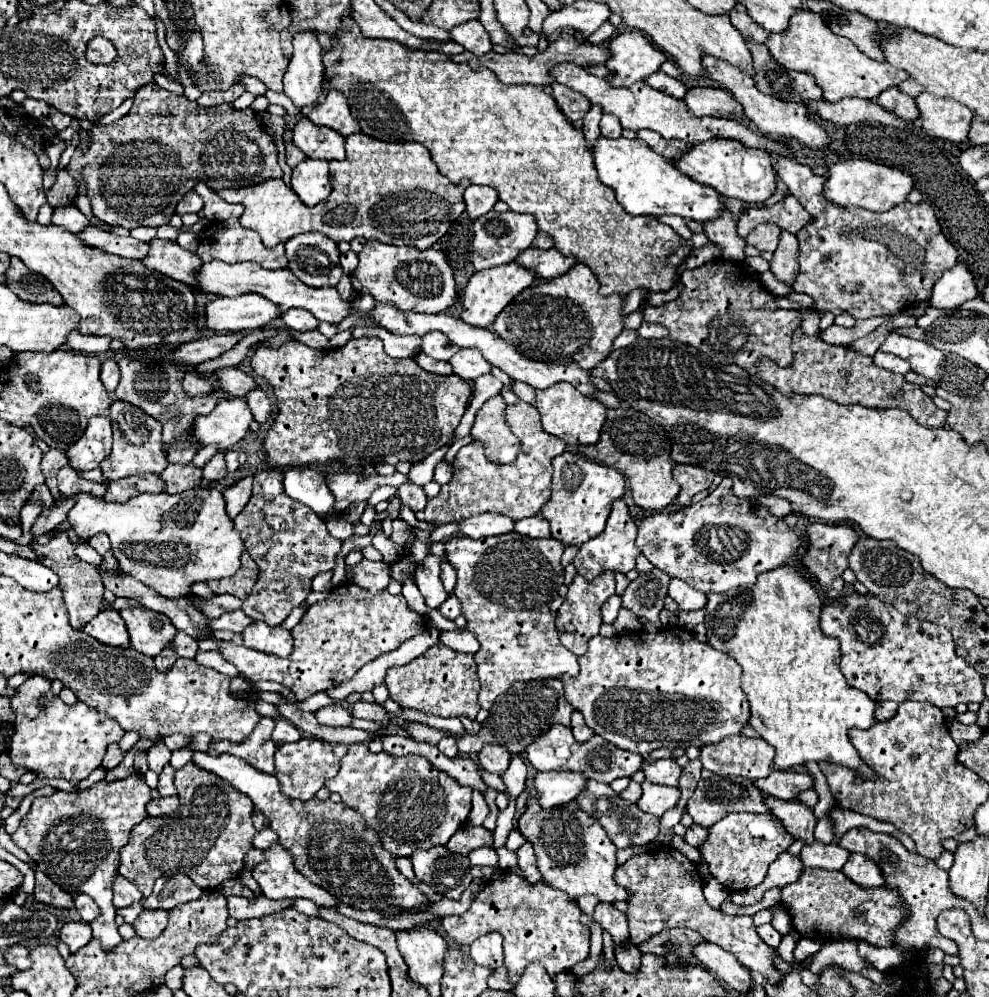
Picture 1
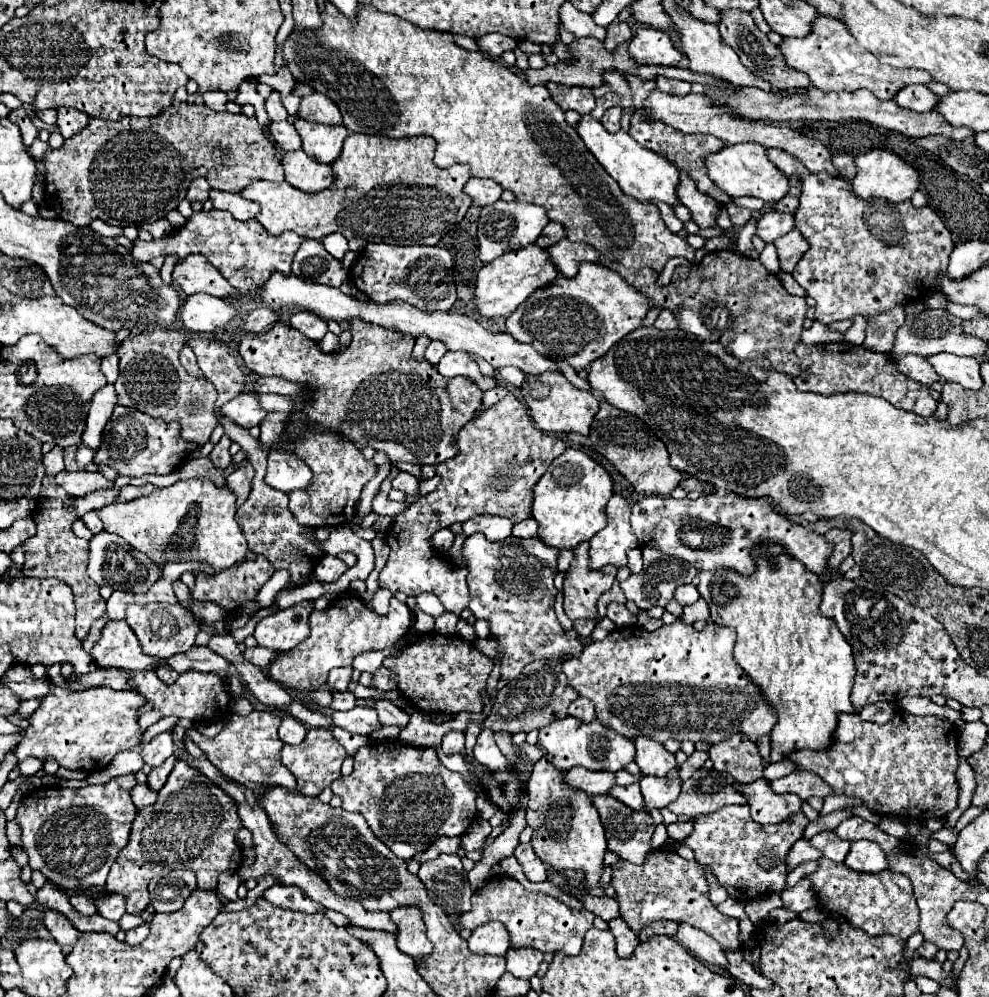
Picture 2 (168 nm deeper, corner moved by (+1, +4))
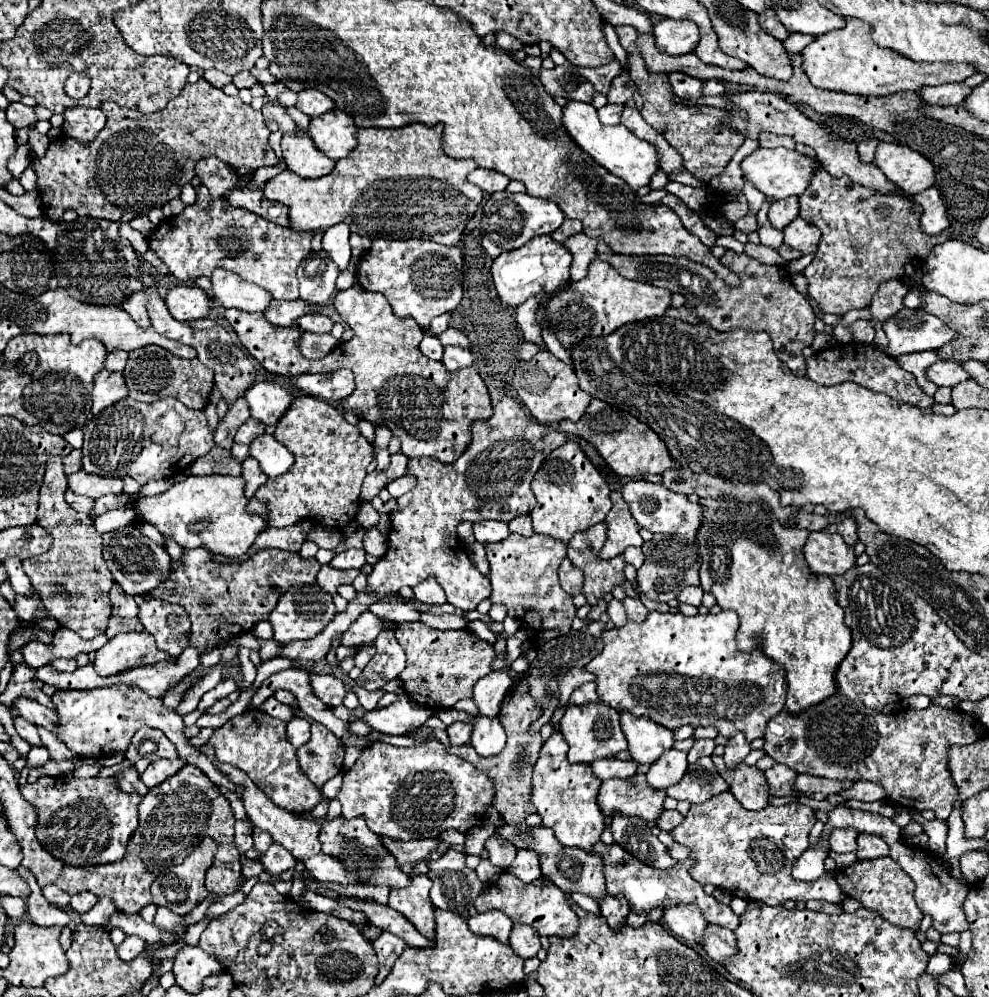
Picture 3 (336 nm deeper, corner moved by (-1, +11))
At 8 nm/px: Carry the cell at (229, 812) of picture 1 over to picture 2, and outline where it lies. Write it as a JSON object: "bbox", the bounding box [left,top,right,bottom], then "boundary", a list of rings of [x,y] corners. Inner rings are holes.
{"bbox":[103,760,243,914],"boundary":[[[177,760],[165,786],[159,790],[157,802],[137,812],[129,842],[119,852],[103,890],[105,894],[123,894],[131,914],[139,914],[149,904],[147,884],[153,876],[165,874],[165,870],[189,868],[195,872],[199,888],[215,890],[219,874],[227,868],[239,868],[243,862],[243,852],[235,842],[239,828],[243,824],[233,798],[215,784],[209,784],[197,768]]]}

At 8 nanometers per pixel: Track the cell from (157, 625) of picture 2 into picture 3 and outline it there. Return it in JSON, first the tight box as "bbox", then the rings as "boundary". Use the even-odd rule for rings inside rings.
{"bbox":[139,599,191,657],"boundary":[[[149,599],[139,607],[139,621],[155,637],[157,649],[167,651],[171,657],[179,657],[189,645],[191,621],[181,605]]]}

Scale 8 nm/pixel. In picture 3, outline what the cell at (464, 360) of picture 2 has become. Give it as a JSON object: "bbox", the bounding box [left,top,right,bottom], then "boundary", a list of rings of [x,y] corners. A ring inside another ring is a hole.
{"bbox":[443,345,473,371],"boundary":[[[455,345],[445,347],[445,353],[443,353],[443,365],[445,365],[447,371],[457,371],[457,369],[469,367],[471,363],[473,363],[473,355],[471,355],[469,349],[455,347]]]}

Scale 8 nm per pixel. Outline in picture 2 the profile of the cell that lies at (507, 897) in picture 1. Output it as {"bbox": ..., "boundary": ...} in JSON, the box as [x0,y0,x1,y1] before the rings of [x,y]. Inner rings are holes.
{"bbox":[457,874,593,956],"boundary":[[[499,874],[493,876],[481,890],[473,894],[473,906],[469,912],[461,914],[457,926],[475,930],[489,920],[499,920],[505,924],[511,936],[511,948],[535,948],[545,952],[565,952],[567,956],[577,956],[583,948],[583,936],[593,926],[593,914],[589,910],[571,910],[563,902],[547,894],[527,892],[515,878]]]}

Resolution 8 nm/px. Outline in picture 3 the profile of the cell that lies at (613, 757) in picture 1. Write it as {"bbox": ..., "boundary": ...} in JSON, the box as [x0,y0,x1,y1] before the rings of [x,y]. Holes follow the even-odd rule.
{"bbox":[559,701,627,763],"boundary":[[[601,701],[587,705],[569,705],[559,723],[559,729],[569,745],[567,757],[571,763],[591,763],[597,759],[615,757],[619,751],[627,749],[627,739],[619,723],[619,713]]]}

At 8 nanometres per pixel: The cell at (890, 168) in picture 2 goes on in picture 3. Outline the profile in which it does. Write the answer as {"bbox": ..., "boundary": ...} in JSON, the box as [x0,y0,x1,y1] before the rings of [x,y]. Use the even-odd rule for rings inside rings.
{"bbox":[875,143,935,195],"boundary":[[[879,143],[875,165],[905,193],[917,195],[935,185],[935,167],[931,167],[931,161],[905,145]]]}

